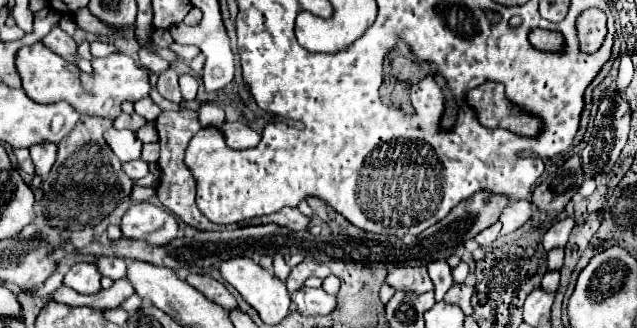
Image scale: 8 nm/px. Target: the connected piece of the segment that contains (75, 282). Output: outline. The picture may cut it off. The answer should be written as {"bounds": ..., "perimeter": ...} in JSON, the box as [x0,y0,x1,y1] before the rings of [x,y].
{"bounds":[64,262,100,294],"perimeter":[[[78,262],[64,276],[64,284],[74,288],[80,294],[96,294],[100,290],[100,274],[94,270],[94,264]]]}

